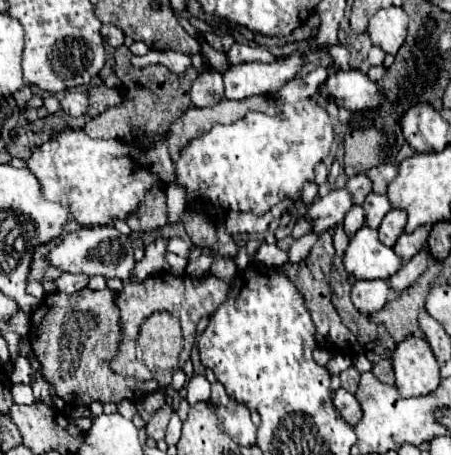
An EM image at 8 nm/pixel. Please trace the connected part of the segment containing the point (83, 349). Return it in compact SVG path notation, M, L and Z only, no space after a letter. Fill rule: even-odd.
M82 289L72 295L48 293L40 301L38 309L32 313L30 345L42 363L44 377L60 399L72 399L72 403L82 407L88 407L92 399L100 403L118 403L124 399L140 403L146 395L156 391L156 381L146 384L132 377L120 377L108 367L120 341L118 313L110 289Z

